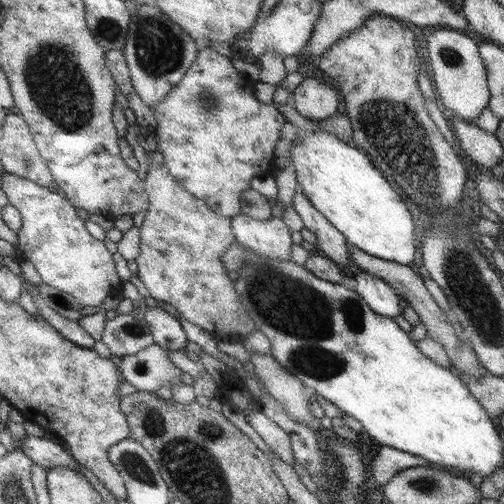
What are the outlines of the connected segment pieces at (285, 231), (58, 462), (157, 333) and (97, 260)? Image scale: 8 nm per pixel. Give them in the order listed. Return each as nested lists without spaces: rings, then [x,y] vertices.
[[[241,212],[231,219],[231,227],[236,234],[236,242],[246,250],[270,260],[291,260],[291,231],[282,219],[256,220]]]
[[[29,437],[23,440],[22,451],[42,469],[68,468],[80,472],[74,456],[65,452],[62,446],[44,438]]]
[[[151,302],[144,318],[156,344],[168,350],[186,350],[186,333],[180,321],[168,311]]]
[[[8,172],[3,173],[1,179],[1,190],[22,216],[22,228],[17,232],[19,257],[34,264],[43,283],[71,294],[82,307],[98,308],[104,298],[122,284],[106,243],[94,240],[88,234],[84,228],[85,220],[76,214],[74,205],[64,200],[56,188],[38,186]]]

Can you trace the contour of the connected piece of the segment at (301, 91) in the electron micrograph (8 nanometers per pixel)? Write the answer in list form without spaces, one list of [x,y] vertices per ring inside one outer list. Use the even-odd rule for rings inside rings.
[[[307,77],[294,89],[295,107],[302,116],[321,122],[331,119],[336,114],[340,102],[340,94],[336,86],[326,80]]]

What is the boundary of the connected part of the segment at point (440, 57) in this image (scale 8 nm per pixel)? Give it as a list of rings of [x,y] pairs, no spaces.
[[[450,28],[433,32],[427,38],[428,60],[432,70],[432,82],[436,87],[437,97],[440,102],[454,112],[454,116],[466,122],[476,120],[482,110],[491,100],[491,90],[488,90],[486,64],[478,54],[478,44],[464,33],[458,34]]]

